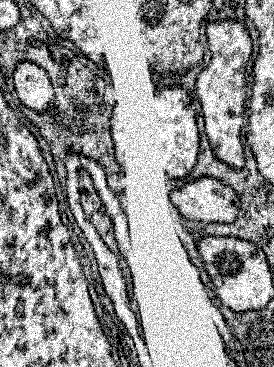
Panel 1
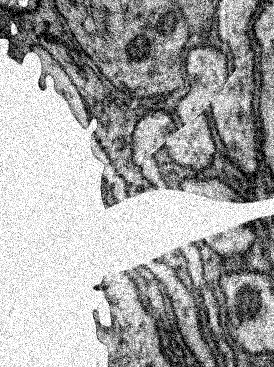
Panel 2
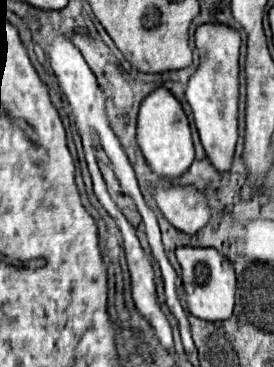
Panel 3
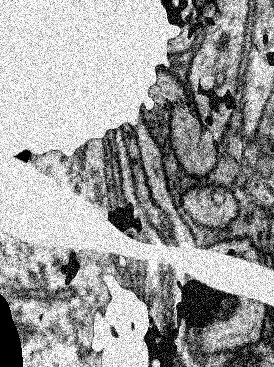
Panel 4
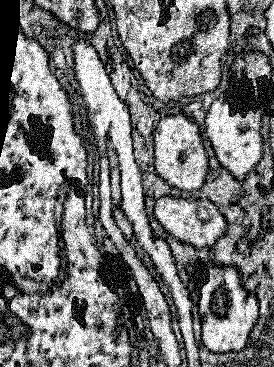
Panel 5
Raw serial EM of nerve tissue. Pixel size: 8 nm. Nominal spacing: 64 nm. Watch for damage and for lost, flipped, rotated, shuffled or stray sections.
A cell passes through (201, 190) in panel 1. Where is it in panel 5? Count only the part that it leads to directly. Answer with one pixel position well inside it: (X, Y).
(178, 214)

